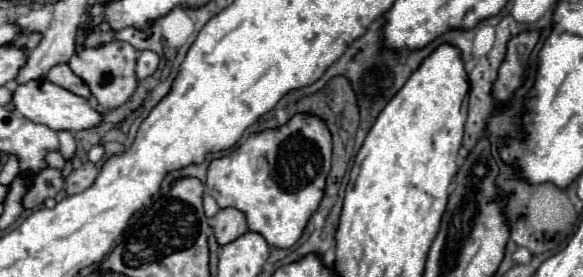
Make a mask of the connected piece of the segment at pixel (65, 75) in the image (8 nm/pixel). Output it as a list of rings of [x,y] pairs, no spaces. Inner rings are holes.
[[[58,64],[58,66],[50,68],[50,72],[48,72],[46,78],[48,78],[50,82],[54,82],[54,84],[58,84],[58,86],[62,86],[62,88],[78,94],[78,96],[82,96],[82,98],[90,98],[90,96],[92,96],[90,90],[86,88],[84,80],[78,78],[78,76],[70,70],[68,64]]]

